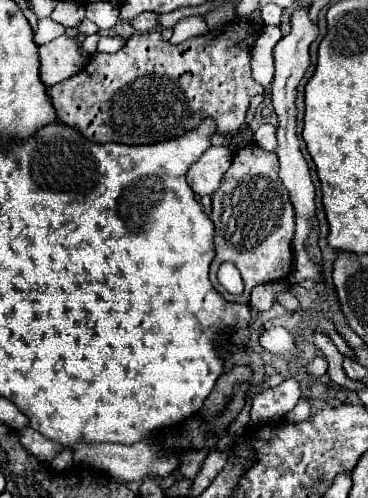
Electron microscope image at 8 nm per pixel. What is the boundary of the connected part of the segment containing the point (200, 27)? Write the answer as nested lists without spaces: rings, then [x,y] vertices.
[[[190,16],[190,18],[180,20],[180,22],[174,26],[174,34],[172,34],[170,42],[172,42],[172,44],[180,44],[180,42],[184,42],[184,40],[188,40],[188,38],[194,38],[194,36],[200,36],[200,34],[204,34],[204,32],[208,32],[208,26],[206,26],[204,18],[200,18],[200,16]]]

